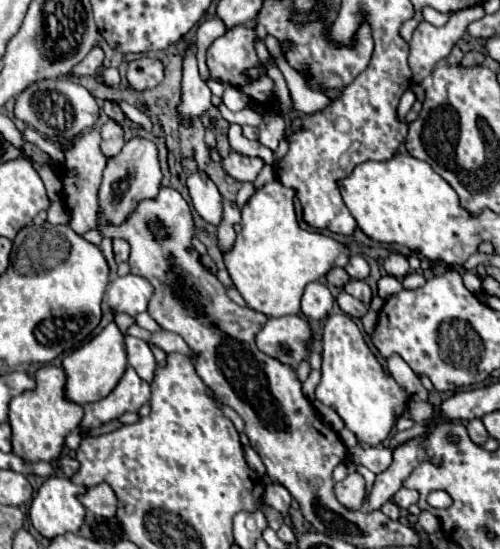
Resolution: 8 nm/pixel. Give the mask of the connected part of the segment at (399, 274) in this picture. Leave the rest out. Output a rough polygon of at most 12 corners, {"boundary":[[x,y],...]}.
{"boundary":[[388,254],[384,268],[390,276],[402,280],[410,270],[402,254]]}

